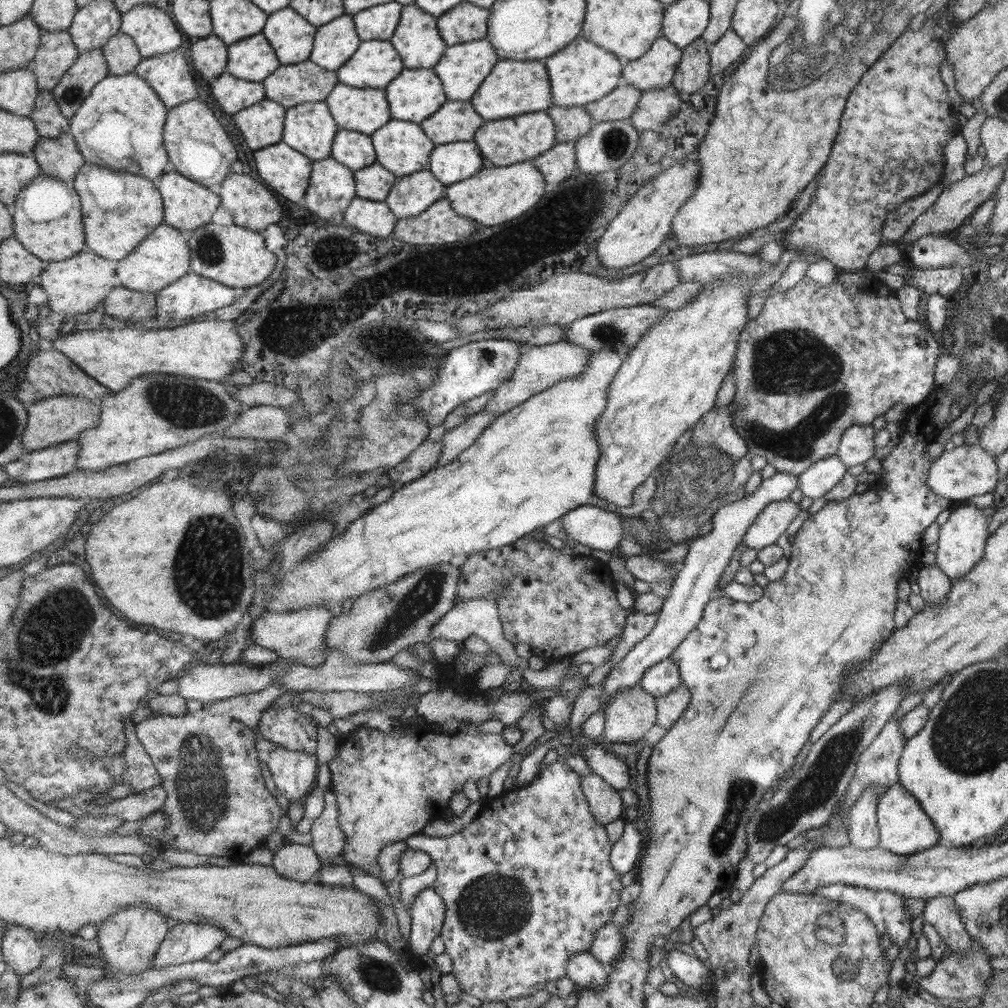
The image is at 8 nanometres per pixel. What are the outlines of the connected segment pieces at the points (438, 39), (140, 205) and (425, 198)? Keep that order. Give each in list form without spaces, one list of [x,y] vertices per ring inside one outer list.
[[[417,3],[403,6],[403,10],[403,20],[391,41],[403,55],[407,68],[435,69],[449,48],[440,32],[439,18]]]
[[[92,162],[84,165],[72,186],[79,190],[80,196],[83,198],[84,222],[88,222],[87,244],[91,249],[104,258],[121,261],[134,253],[134,250],[148,238],[148,235],[162,226],[166,220],[165,198],[158,188],[158,184],[153,180],[148,180],[148,177],[131,171],[100,166],[98,163]]]
[[[431,168],[399,177],[387,203],[400,219],[418,216],[444,198],[446,184]]]

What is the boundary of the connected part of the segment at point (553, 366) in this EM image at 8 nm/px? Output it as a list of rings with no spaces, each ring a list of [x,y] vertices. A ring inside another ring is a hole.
[[[567,340],[549,345],[527,347],[522,353],[522,357],[520,357],[520,365],[518,365],[516,373],[512,376],[512,380],[506,382],[496,391],[495,396],[492,397],[484,409],[500,416],[510,412],[517,406],[527,403],[540,392],[544,392],[570,377],[584,375],[590,367],[592,355],[594,355],[594,351]]]

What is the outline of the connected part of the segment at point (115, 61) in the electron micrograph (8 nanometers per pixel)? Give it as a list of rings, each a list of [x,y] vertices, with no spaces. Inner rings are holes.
[[[123,30],[103,49],[111,68],[111,75],[114,76],[135,73],[137,67],[145,59],[135,38]]]

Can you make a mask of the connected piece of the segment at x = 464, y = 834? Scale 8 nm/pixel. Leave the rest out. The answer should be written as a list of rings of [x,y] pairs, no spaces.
[[[561,755],[556,763],[552,763],[542,770],[536,780],[528,786],[508,790],[502,795],[490,798],[483,804],[478,817],[464,827],[461,831],[449,837],[432,837],[420,833],[407,840],[410,847],[424,850],[433,856],[438,866],[439,875],[435,887],[440,895],[447,900],[447,922],[441,935],[447,947],[447,953],[454,962],[454,974],[460,980],[463,990],[472,994],[482,1001],[500,1000],[508,1002],[517,998],[528,998],[540,991],[546,990],[548,984],[554,980],[561,980],[568,976],[568,966],[575,954],[590,952],[596,939],[596,934],[610,923],[613,923],[614,914],[620,909],[622,900],[622,874],[614,870],[612,866],[612,853],[614,843],[612,842],[607,825],[600,822],[592,812],[591,802],[588,802],[586,792],[582,786],[582,775],[578,774],[566,757]]]

